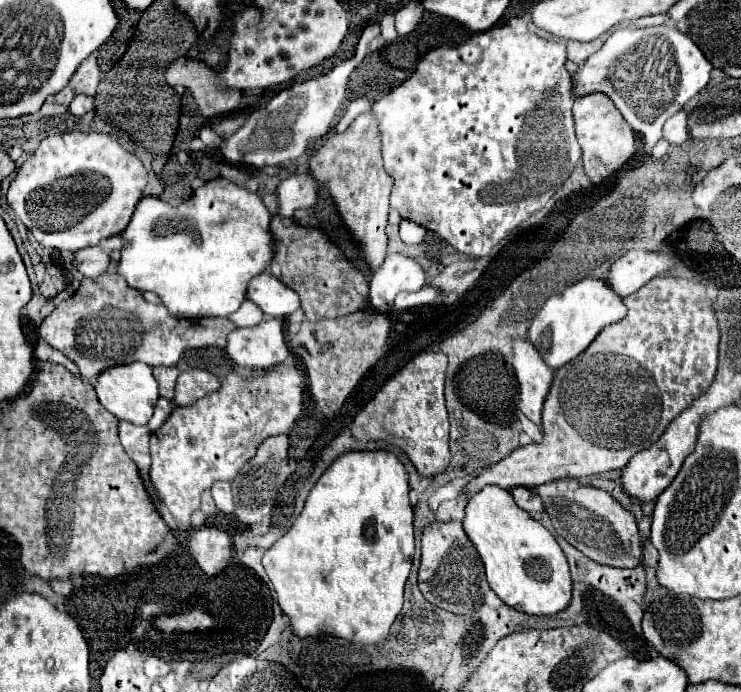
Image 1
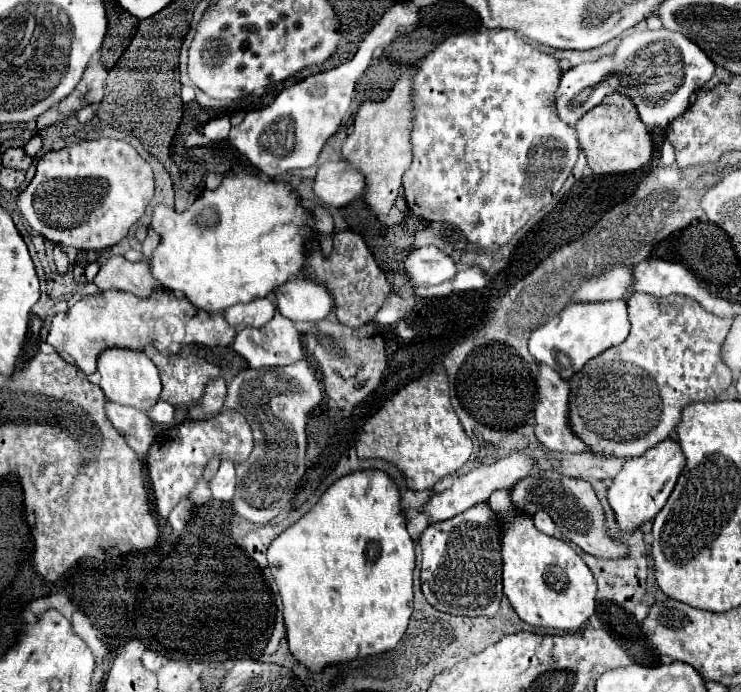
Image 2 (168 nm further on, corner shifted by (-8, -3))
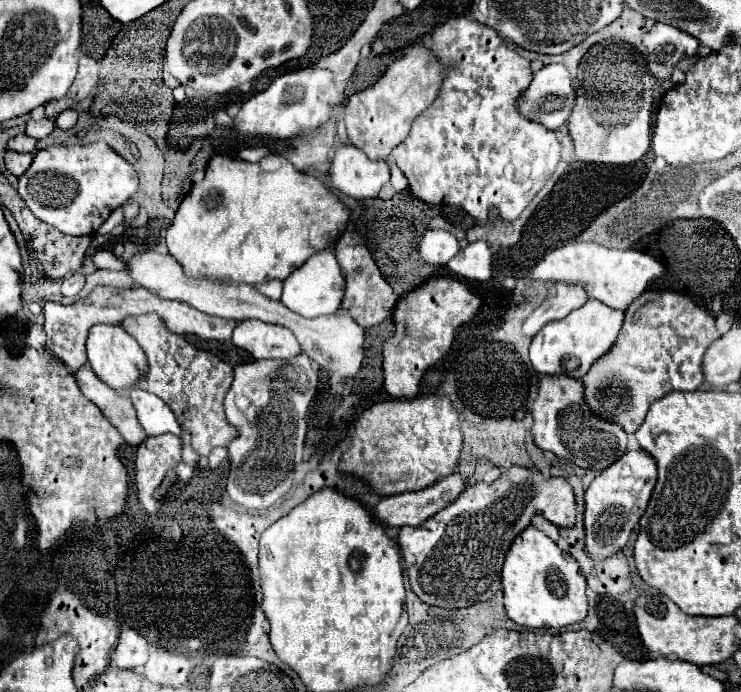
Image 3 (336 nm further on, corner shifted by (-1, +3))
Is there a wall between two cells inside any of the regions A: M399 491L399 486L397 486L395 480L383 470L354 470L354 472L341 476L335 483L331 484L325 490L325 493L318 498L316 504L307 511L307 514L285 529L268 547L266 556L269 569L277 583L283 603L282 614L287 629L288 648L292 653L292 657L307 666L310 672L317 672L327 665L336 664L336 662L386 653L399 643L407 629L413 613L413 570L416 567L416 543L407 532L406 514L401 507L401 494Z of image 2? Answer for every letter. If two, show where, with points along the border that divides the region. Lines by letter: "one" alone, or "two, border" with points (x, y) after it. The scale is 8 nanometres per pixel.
A: one

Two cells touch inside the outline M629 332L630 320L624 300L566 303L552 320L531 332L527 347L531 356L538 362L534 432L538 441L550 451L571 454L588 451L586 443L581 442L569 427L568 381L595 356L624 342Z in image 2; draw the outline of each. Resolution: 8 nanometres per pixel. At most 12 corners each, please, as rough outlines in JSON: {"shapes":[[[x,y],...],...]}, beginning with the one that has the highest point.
{"shapes":[[[624,300],[566,303],[531,332],[536,362],[569,381],[624,342]],[[538,363],[534,432],[550,451],[587,445],[568,421],[569,382]]]}

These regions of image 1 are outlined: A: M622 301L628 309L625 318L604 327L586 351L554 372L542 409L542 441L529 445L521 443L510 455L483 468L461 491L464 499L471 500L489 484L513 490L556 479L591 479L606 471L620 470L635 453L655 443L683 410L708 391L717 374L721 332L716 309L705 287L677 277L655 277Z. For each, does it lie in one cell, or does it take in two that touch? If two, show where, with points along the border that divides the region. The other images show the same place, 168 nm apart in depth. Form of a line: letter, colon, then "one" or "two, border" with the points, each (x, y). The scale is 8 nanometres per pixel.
A: one

